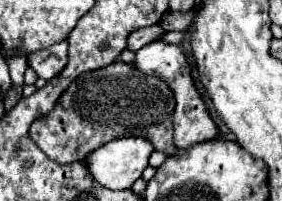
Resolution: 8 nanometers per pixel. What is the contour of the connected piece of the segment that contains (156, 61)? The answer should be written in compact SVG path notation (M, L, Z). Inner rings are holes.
M154 41L140 51L136 51L136 63L134 63L142 73L158 75L166 79L174 91L176 97L176 111L174 111L174 145L176 149L190 149L194 143L202 141L212 141L218 137L218 127L212 121L206 103L202 95L198 93L194 79L192 79L192 67L184 55L184 51L178 45L170 45L164 41Z

